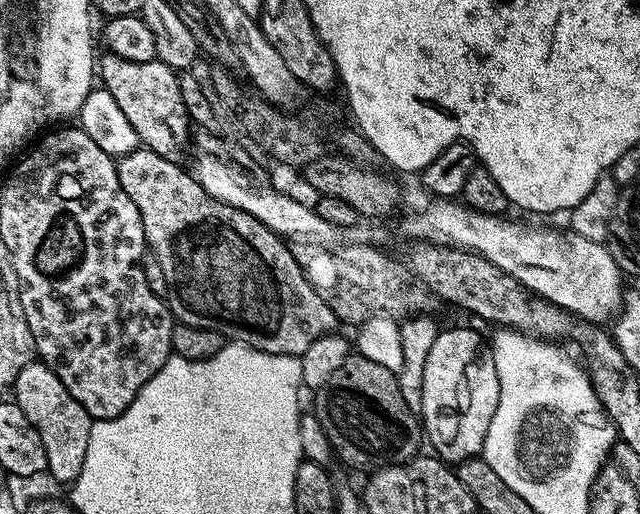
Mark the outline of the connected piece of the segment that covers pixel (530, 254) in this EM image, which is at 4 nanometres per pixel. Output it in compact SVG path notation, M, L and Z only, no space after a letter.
M431 201L424 211L416 213L412 219L403 225L403 231L413 241L441 243L452 247L461 247L465 251L475 251L481 257L493 261L497 269L509 273L541 299L570 312L584 322L596 325L604 324L604 319L610 320L621 308L624 288L621 289L623 274L611 255L610 248L602 243L588 241L569 229L564 231L546 231L543 227L526 227L523 223L510 223L509 218L498 215L481 215L457 201Z

